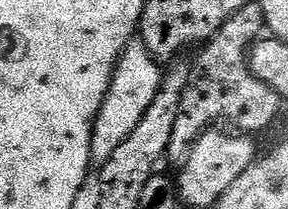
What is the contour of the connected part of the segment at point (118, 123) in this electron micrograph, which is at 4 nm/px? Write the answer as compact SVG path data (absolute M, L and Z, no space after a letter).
M133 44L124 49L100 115L96 117L96 124L92 128L92 153L97 159L109 158L114 148L118 148L118 144L122 144L122 140L126 140L126 136L130 136L130 132L138 128L138 120L146 116L146 110L150 108L150 104L154 104L154 98L158 96L161 79L161 63L150 56L143 44Z

